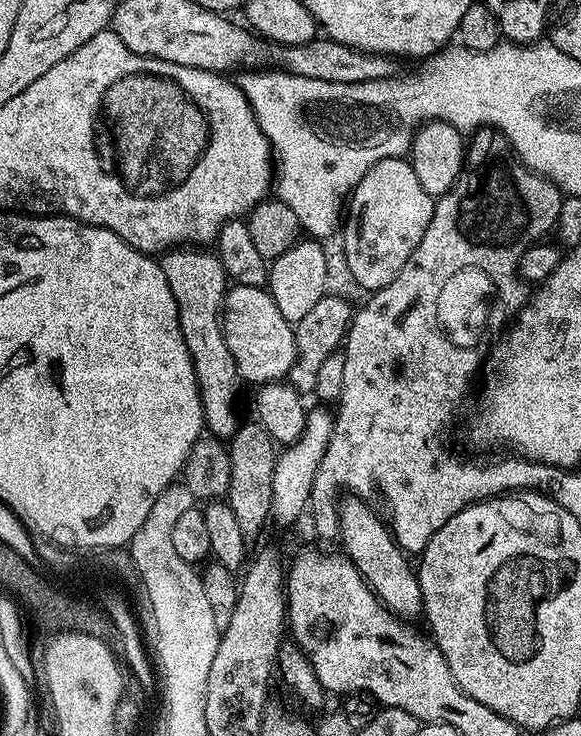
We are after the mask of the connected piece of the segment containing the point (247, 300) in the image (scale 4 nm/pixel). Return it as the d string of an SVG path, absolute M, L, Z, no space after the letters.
M233 283L229 287L228 295L224 298L224 310L222 313L222 327L226 346L230 346L230 354L234 354L236 369L241 381L252 383L252 386L262 384L274 384L283 381L289 370L296 365L296 334L294 326L282 318L278 305L269 294L267 287L255 288L250 285Z

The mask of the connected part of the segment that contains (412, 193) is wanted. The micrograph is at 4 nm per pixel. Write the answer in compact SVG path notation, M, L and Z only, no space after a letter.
M393 158L391 160L383 160L382 162L378 162L370 170L366 170L362 182L358 182L358 186L353 188L347 197L346 219L342 224L342 236L344 232L344 264L348 267L349 274L356 279L358 287L365 288L365 293L371 294L382 290L386 286L390 286L390 282L394 282L398 270L402 270L402 266L406 266L406 258L410 258L410 254L414 254L414 246L418 246L418 242L422 242L422 234L426 234L426 226L430 226L430 218L434 218L435 205L436 200L430 194L426 194L426 190L422 190L422 182L418 182L418 174L414 174L412 165L407 159Z

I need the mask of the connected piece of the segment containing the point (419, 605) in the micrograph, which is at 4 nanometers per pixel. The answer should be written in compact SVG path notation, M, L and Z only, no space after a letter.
M348 494L339 501L340 514L339 543L344 543L343 555L351 560L352 565L362 574L370 590L398 617L419 617L424 611L420 577L417 569L406 555L403 548L396 542L387 523L378 513L374 512L363 499Z

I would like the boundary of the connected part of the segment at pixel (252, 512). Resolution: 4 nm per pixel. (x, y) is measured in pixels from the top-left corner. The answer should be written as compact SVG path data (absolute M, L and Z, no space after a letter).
M259 422L251 423L241 423L230 438L230 490L226 497L226 503L234 510L234 518L238 518L238 527L248 542L254 541L263 530L264 523L273 515L274 466L278 455L272 435Z

